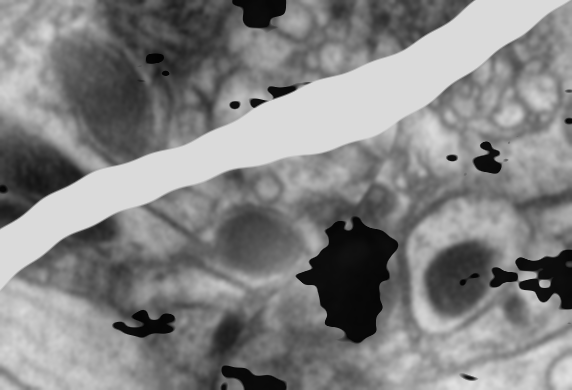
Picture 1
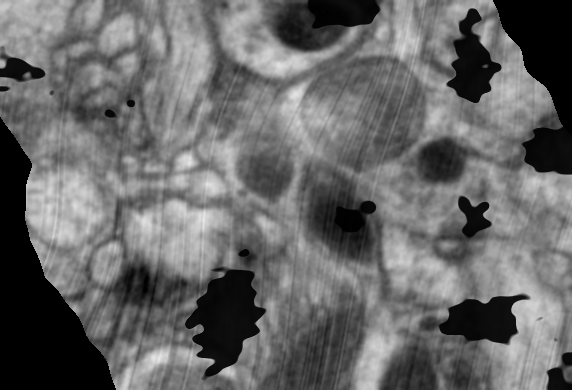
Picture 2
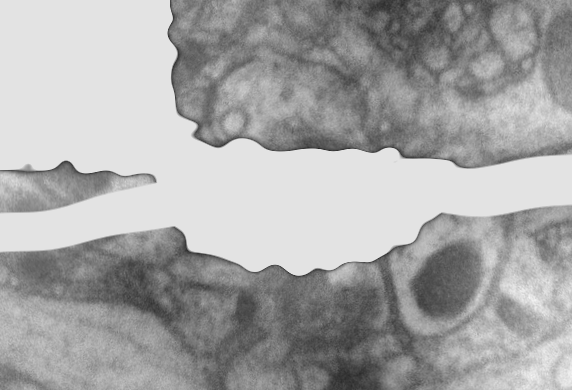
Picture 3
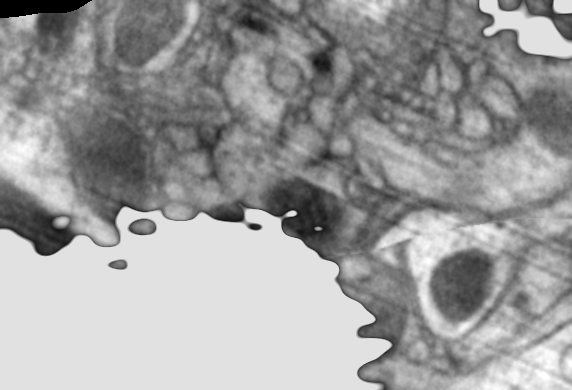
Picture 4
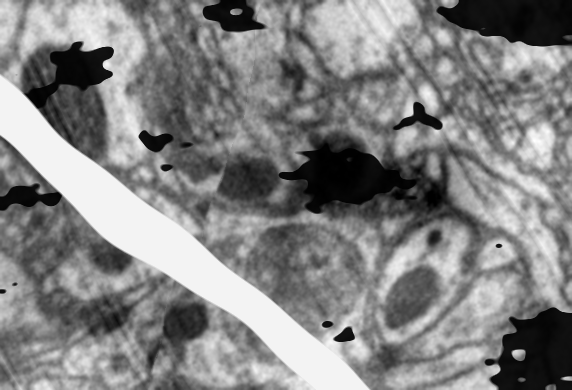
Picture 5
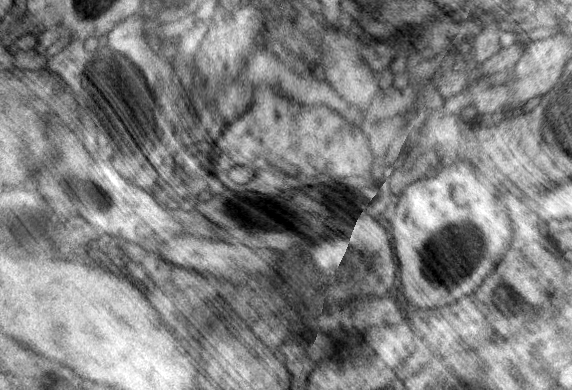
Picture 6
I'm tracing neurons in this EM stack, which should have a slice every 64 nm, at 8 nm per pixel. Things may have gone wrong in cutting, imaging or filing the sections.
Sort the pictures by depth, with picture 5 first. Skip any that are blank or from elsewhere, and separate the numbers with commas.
5, 2, 4, 1, 3, 6

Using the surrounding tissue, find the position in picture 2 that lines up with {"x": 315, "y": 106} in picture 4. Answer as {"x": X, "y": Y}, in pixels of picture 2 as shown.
{"x": 173, "y": 191}

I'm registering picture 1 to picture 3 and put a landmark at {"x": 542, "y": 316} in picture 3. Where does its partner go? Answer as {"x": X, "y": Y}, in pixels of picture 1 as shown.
{"x": 550, "y": 318}

